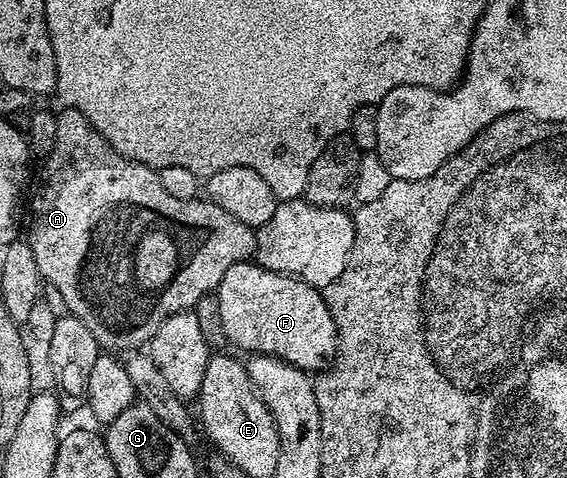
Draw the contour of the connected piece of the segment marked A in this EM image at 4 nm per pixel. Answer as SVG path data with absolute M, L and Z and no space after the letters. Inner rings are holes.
M63 108L57 114L56 123L56 147L52 147L50 156L45 158L46 170L42 173L42 182L34 193L34 198L28 201L28 217L30 213L30 234L28 240L32 247L32 255L36 255L36 267L40 267L40 275L46 285L56 287L60 295L64 295L69 309L69 316L78 317L96 335L99 346L106 351L118 351L114 349L126 349L125 351L138 351L143 348L153 337L154 332L168 319L177 313L185 313L193 310L194 305L202 297L211 296L217 290L220 279L224 279L224 271L241 261L249 261L254 255L255 230L249 225L240 223L236 215L228 215L224 207L217 205L209 199L176 199L176 195L168 195L158 178L159 170L150 166L128 159L112 148L108 139L80 115L80 111Z

